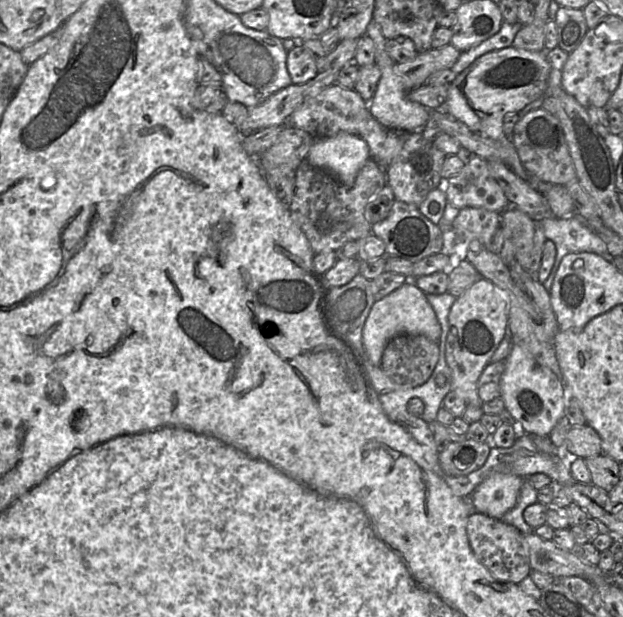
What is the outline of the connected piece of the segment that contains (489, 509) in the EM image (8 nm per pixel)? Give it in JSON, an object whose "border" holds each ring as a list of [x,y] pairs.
{"border":[[[504,472],[488,475],[470,495],[475,512],[501,519],[516,505],[524,479]]]}

